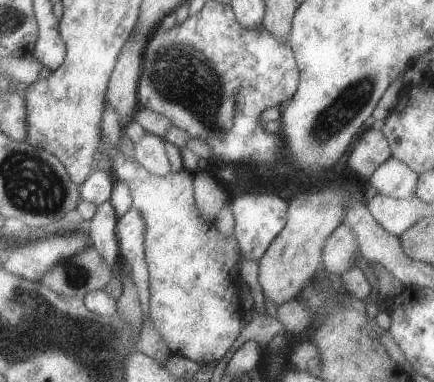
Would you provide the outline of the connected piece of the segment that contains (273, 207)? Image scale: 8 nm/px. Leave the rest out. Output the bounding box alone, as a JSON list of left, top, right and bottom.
[229,190,289,259]

